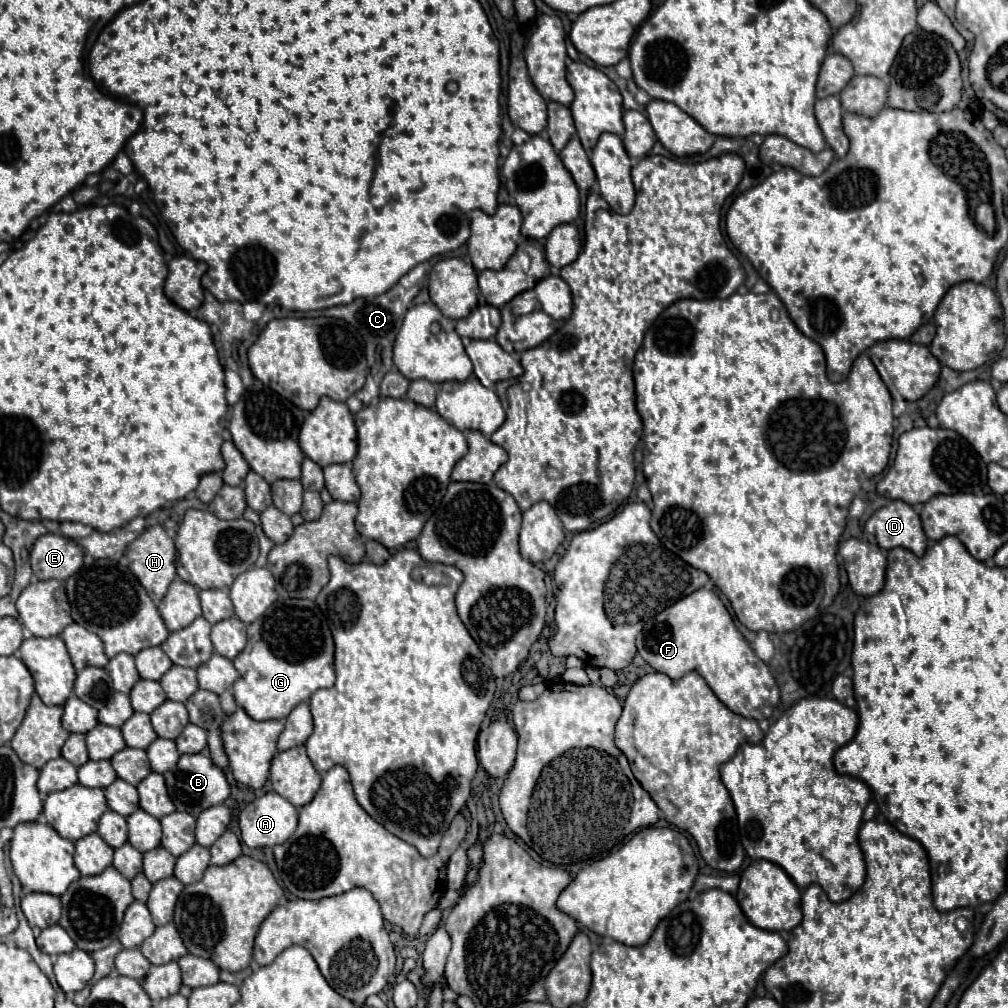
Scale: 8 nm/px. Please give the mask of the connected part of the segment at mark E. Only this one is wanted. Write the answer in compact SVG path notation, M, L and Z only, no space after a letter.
M45 533L31 549L31 569L39 579L65 581L83 565L81 547L63 535Z

